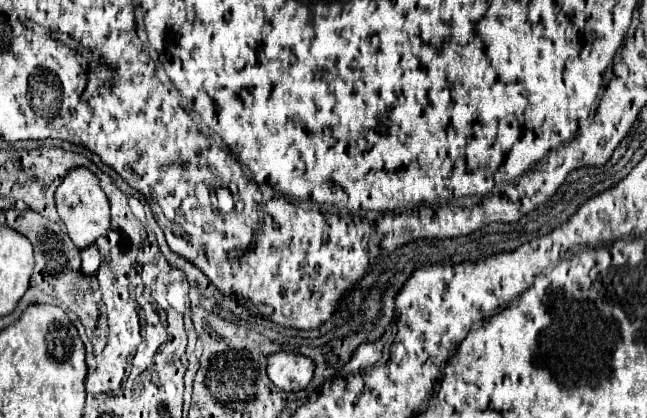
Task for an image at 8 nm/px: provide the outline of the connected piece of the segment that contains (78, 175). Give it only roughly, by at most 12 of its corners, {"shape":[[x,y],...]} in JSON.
{"shape":[[88,168],[70,170],[56,208],[80,250],[82,272],[100,266],[94,242],[110,226],[110,206]]}

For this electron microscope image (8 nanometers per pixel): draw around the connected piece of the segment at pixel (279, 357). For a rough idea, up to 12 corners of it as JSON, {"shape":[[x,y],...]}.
{"shape":[[302,354],[268,356],[268,376],[278,388],[306,388],[314,362]]}

